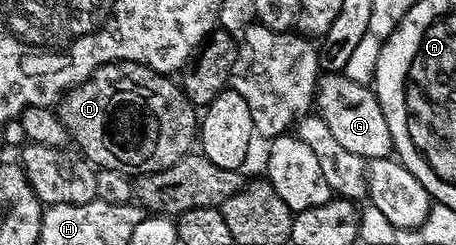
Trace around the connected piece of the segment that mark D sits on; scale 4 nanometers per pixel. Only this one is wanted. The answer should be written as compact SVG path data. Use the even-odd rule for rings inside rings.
M126 60L95 69L89 79L62 95L55 111L68 130L72 143L81 147L80 155L90 165L121 171L130 178L149 176L153 172L167 170L167 166L175 166L175 162L190 155L192 148L189 147L194 146L199 136L199 112L185 97L185 88L146 64L132 64ZM141 108L145 111L145 128L137 128L141 124Z

